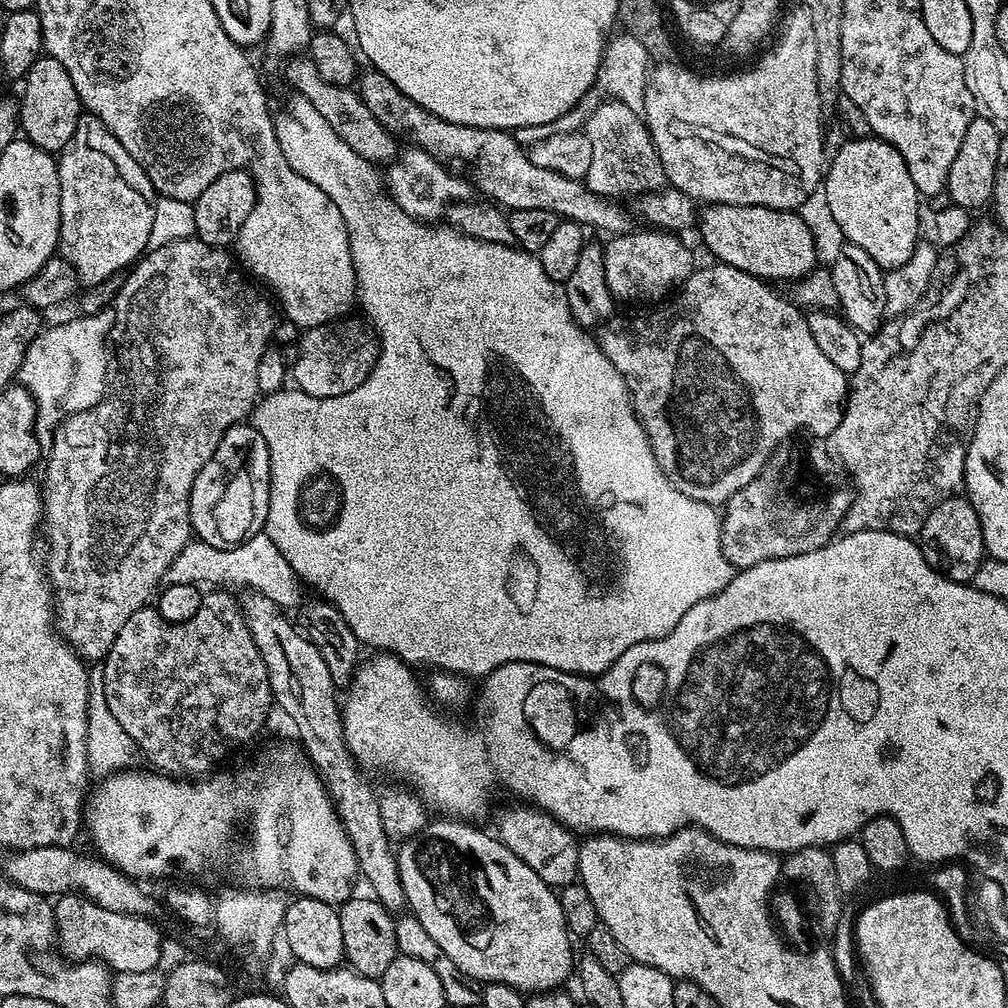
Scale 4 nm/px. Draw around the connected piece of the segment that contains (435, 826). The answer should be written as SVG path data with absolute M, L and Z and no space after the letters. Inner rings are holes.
M460 818L436 819L425 824L423 830L415 836L407 837L394 852L398 874L402 878L402 890L406 894L407 911L416 916L418 922L422 922L423 928L429 932L430 938L434 938L434 942L438 942L438 946L442 946L442 950L446 950L446 954L450 954L450 958L454 958L454 962L458 962L458 966L462 966L462 970L466 970L466 974L470 974L476 980L490 984L502 982L506 986L514 986L525 994L559 989L563 985L560 983L567 976L571 977L574 972L574 955L572 956L574 940L562 918L559 895L549 884L542 882L542 878L538 878L538 874L534 874L534 870L530 870L530 866L526 866L526 862L522 862L522 858L513 854L491 831L483 832L482 829L475 828L477 826L475 823L465 822Z

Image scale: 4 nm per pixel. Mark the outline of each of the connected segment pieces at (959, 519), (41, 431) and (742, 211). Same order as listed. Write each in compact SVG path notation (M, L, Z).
M960 494L951 496L946 502L934 506L930 518L926 518L922 526L918 543L920 553L935 572L940 572L959 584L969 583L974 578L974 574L978 574L986 559L978 514L968 499Z
M112 310L96 312L93 316L80 316L77 320L68 320L65 324L54 325L53 328L45 327L30 342L18 380L36 399L36 439L40 441L41 449L51 449L52 437L67 416L93 408L104 396L110 375L108 331L112 328L115 317L116 313Z
M710 204L701 207L698 212L698 236L713 252L715 259L722 264L729 264L738 270L748 272L751 276L759 276L765 282L774 280L799 281L808 276L817 267L816 240L804 220L792 210L754 206L753 204Z

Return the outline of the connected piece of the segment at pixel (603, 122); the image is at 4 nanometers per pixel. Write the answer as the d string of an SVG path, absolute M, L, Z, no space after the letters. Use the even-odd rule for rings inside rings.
M613 98L606 99L605 104L600 104L592 112L588 120L586 134L590 138L590 146L594 146L594 159L590 162L590 170L586 177L589 190L596 192L599 196L609 198L620 198L623 192L640 192L647 194L653 190L665 187L664 167L656 153L656 147L652 141L652 135L648 133L648 126L641 116L634 114L627 104Z

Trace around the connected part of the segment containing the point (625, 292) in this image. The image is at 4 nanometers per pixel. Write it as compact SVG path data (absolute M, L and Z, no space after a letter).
M633 230L607 241L604 249L606 286L610 286L612 295L617 301L660 299L663 301L669 293L679 289L694 271L692 252L680 241L683 239L679 235L663 230L644 231L648 232Z

